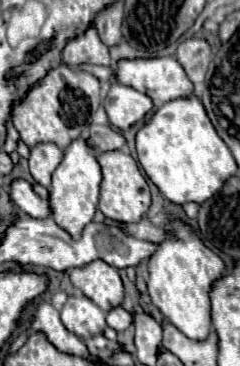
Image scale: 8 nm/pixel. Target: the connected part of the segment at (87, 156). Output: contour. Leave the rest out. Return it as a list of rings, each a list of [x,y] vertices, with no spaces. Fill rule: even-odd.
[[[79,136],[65,148],[63,160],[53,172],[53,184],[49,188],[49,204],[53,210],[53,220],[69,234],[73,234],[73,238],[79,238],[83,226],[89,224],[95,216],[99,204],[99,184],[101,184],[101,170],[97,162],[97,152],[89,144],[87,136]]]

